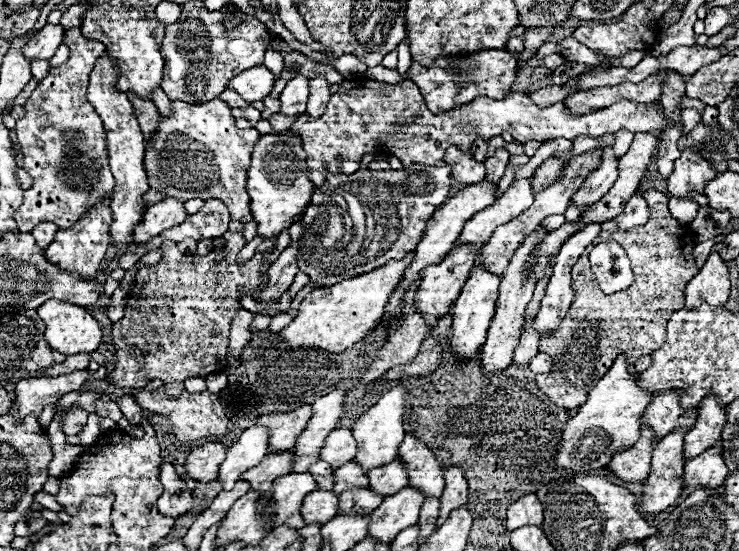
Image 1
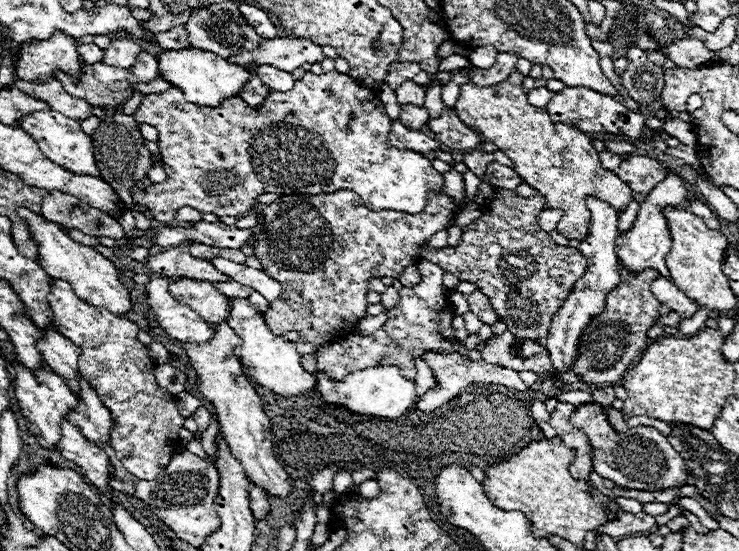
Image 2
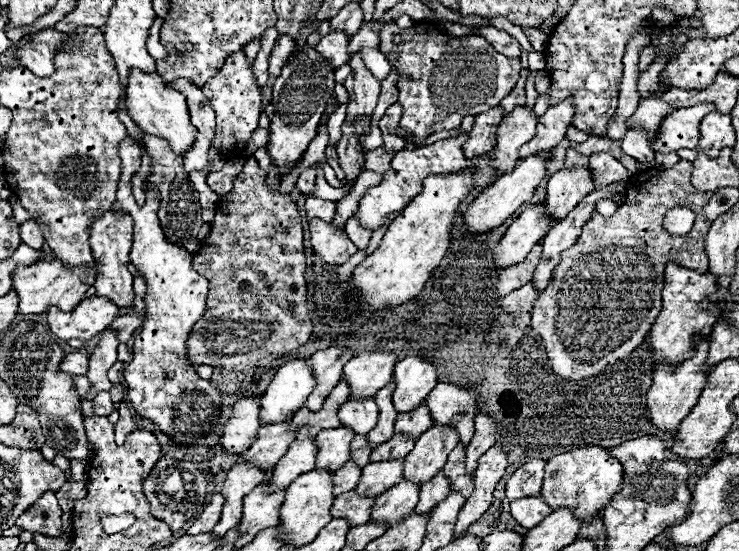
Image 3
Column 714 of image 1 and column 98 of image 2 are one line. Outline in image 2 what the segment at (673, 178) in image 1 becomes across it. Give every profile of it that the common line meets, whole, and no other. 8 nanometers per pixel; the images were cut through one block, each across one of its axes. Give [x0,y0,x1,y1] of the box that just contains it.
[18,110,100,178]

